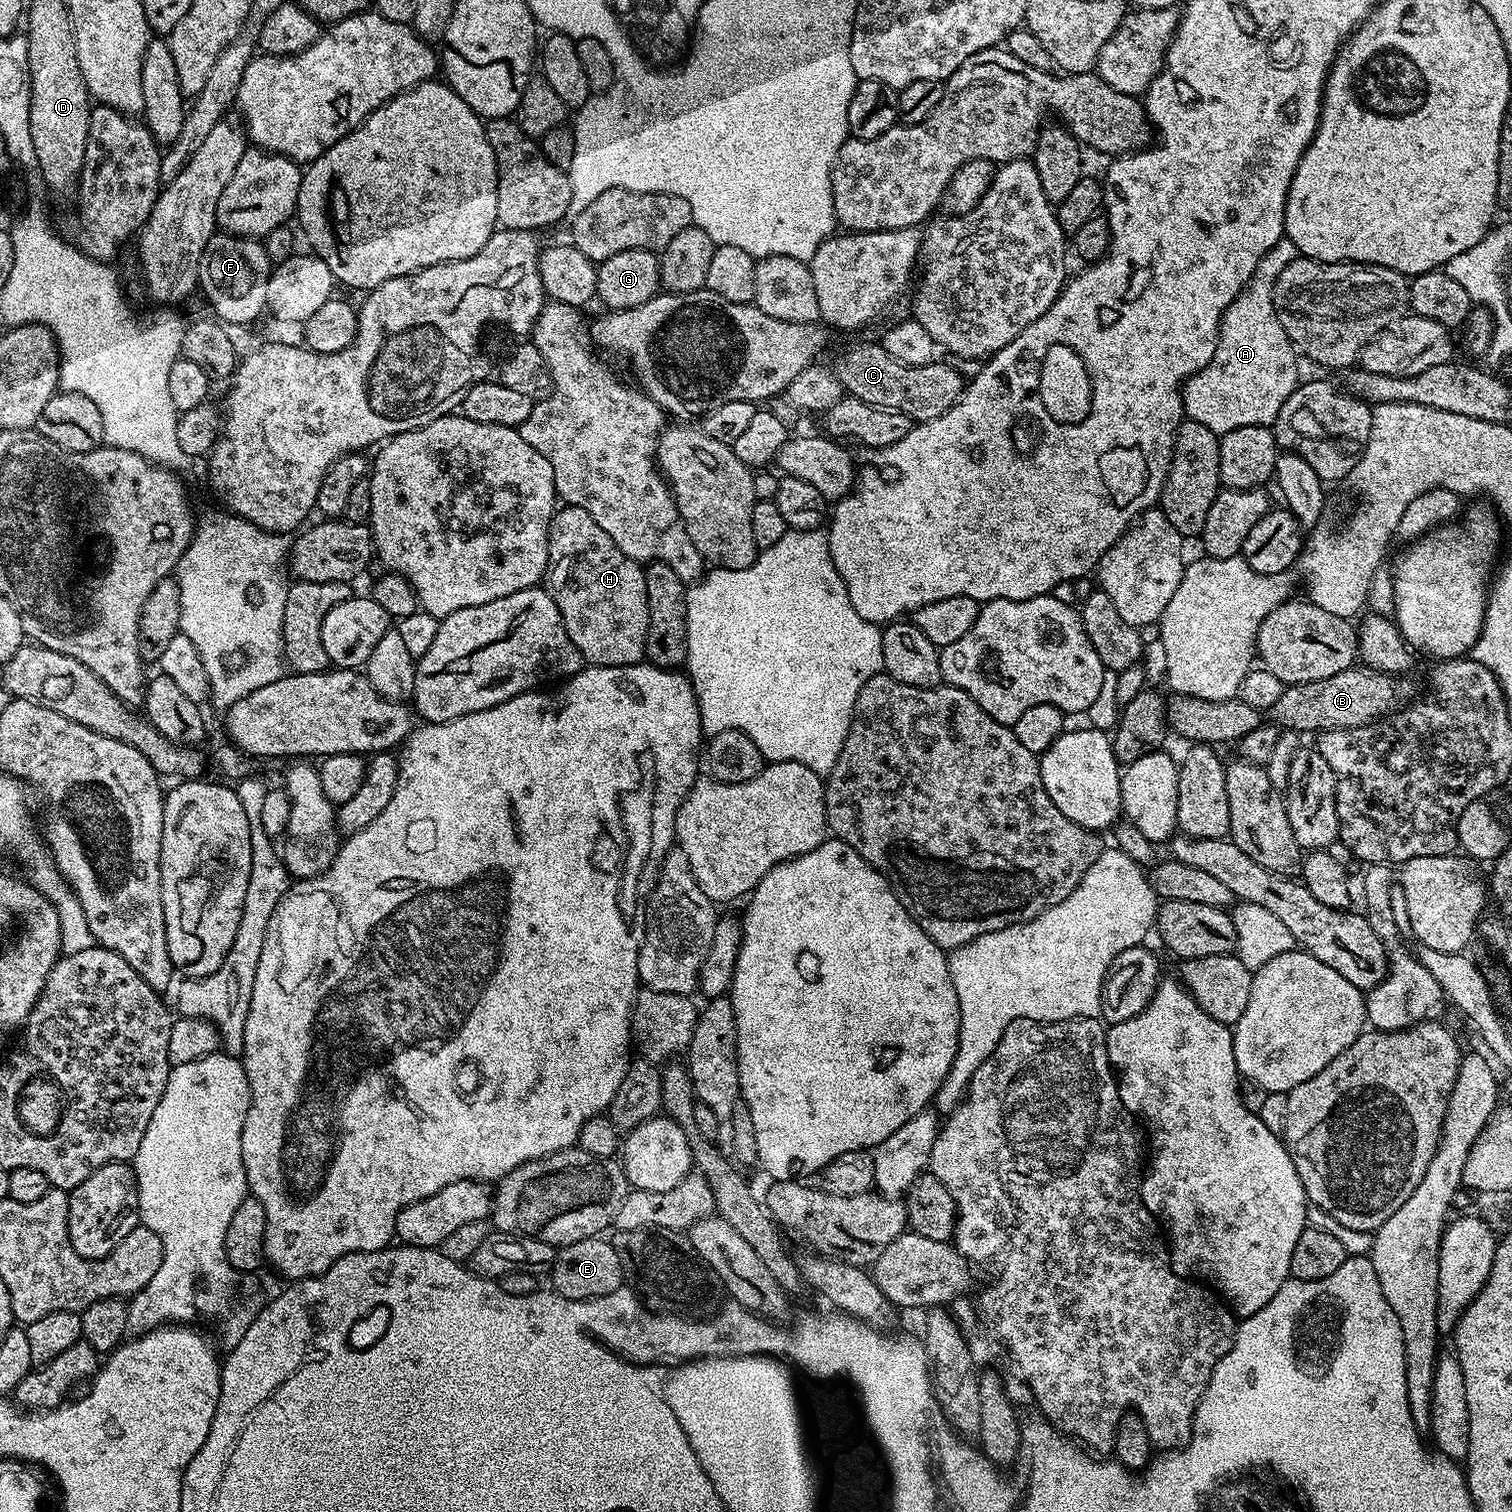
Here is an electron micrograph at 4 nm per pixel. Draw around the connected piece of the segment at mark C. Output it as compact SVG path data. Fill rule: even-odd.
M879 342L872 344L856 344L848 348L834 363L834 371L845 393L875 408L889 408L910 417L914 422L923 422L938 418L942 413L956 404L958 397L964 393L965 377L960 377L948 364L900 364L894 359Z

